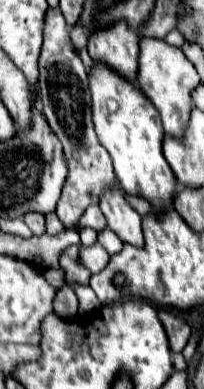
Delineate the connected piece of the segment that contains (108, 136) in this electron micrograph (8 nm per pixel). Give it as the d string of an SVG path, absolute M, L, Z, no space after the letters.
M101 64L93 66L93 72L89 74L89 88L93 96L93 122L97 138L113 160L121 190L125 194L145 198L153 206L155 214L163 214L175 198L177 180L163 156L165 130L161 128L159 112L153 104L149 104L137 86L129 84Z

